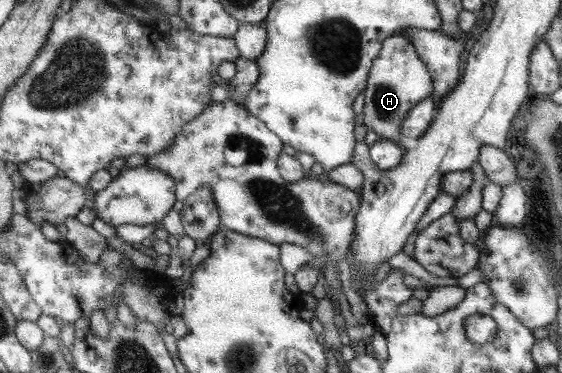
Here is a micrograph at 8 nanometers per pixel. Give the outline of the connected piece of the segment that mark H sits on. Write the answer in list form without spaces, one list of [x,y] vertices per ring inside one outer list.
[[[391,35],[381,47],[379,56],[373,61],[370,71],[370,83],[365,94],[365,108],[361,115],[361,123],[368,130],[373,130],[383,140],[397,143],[401,141],[403,120],[418,103],[431,98],[434,93],[434,77],[426,63],[418,55],[415,45],[403,35]]]

